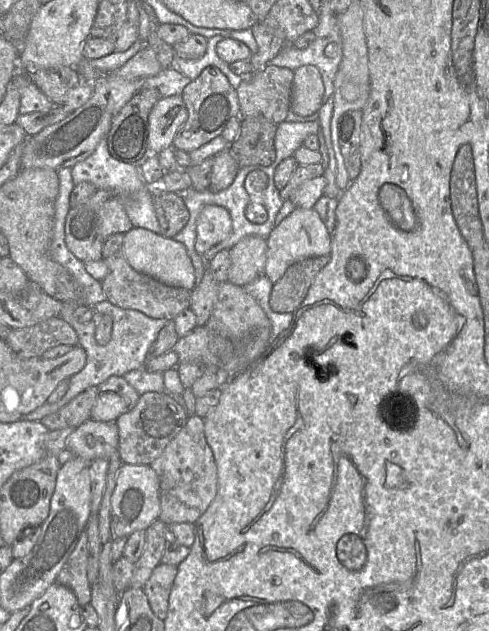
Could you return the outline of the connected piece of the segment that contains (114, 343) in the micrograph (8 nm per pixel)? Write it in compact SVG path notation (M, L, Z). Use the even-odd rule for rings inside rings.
M105 300L93 306L97 316L109 315L113 320L111 338L105 346L96 346L93 342L87 345L86 364L77 374L69 378L69 388L65 395L56 403L45 403L22 419L41 421L47 415L57 412L68 404L79 393L91 386L98 386L110 376L123 376L125 380L142 395L146 392L167 392L172 396L182 396L185 387L182 385L176 368L165 372L150 372L145 369L147 352L156 340L159 331L167 323L166 320L154 319L140 311L122 309Z

